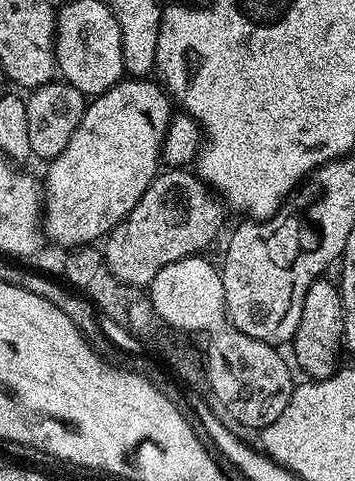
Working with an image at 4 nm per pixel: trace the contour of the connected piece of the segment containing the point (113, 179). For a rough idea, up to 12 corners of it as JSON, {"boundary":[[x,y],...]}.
{"boundary":[[94,98],[46,166],[46,240],[90,246],[160,172],[172,98]]}

